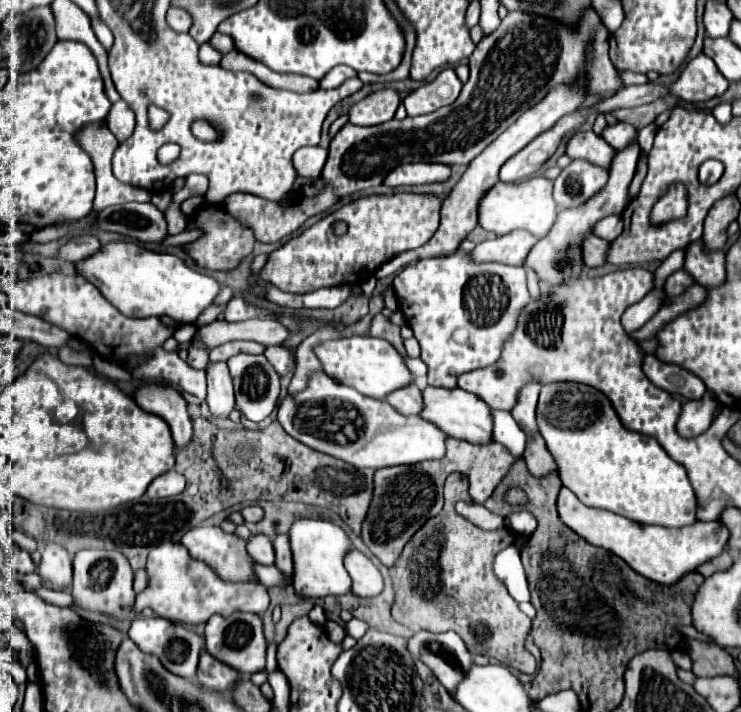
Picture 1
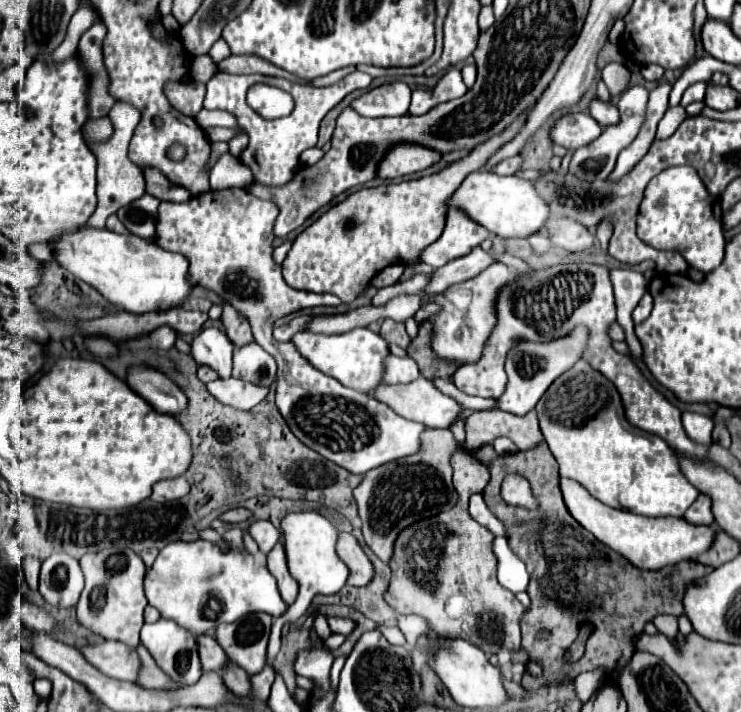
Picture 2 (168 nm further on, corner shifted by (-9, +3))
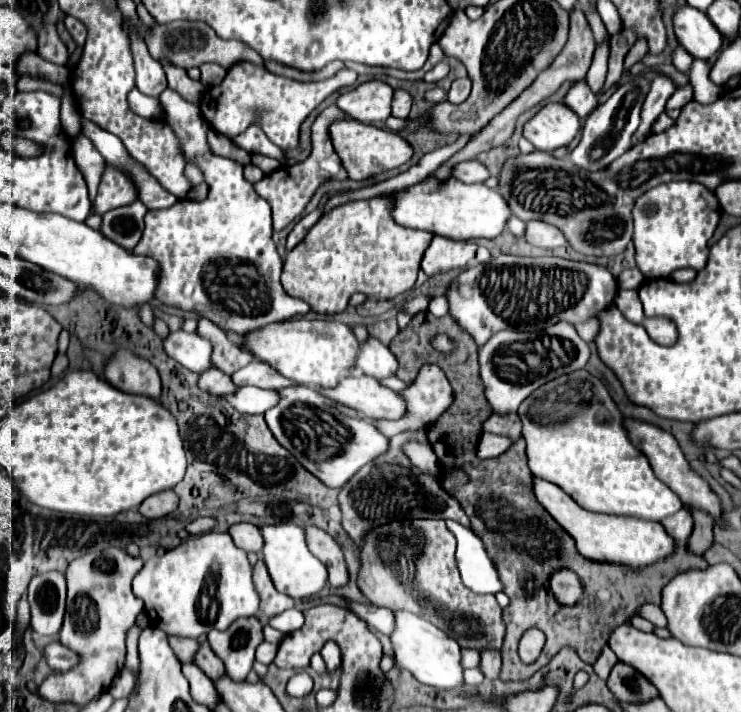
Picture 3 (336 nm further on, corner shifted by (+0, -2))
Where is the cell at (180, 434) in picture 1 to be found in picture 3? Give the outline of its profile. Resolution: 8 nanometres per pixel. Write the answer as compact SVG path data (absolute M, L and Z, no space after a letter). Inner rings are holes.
M118 350L114 358L106 364L104 378L114 388L128 394L140 394L154 400L158 400L162 394L158 370L150 362L126 350Z

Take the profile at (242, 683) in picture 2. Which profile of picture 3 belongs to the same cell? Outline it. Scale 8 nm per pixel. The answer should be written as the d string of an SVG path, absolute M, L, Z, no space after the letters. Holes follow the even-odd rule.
M200 642L200 650L194 658L194 664L198 668L202 668L202 672L206 672L206 676L210 676L210 680L220 680L222 676L226 676L226 668L224 668L222 660L208 648L208 642Z

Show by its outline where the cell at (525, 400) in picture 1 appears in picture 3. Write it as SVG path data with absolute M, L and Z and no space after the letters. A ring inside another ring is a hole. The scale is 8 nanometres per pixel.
M558 322L540 332L512 332L504 330L494 334L486 346L478 350L480 376L486 388L486 398L494 414L516 412L518 406L548 380L580 370L590 358L590 346L578 336L576 328L568 322Z

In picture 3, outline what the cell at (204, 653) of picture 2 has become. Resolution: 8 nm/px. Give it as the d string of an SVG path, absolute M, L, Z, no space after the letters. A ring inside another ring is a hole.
M170 636L168 640L170 640L170 646L174 648L176 658L178 658L182 664L194 662L194 656L196 656L196 652L198 652L198 640L180 638L180 636Z

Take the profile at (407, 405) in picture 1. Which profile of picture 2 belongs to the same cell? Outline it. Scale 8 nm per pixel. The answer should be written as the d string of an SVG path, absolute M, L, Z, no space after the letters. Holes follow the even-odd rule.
M387 355L385 371L383 371L383 383L395 385L395 383L411 383L419 377L417 363L411 357L397 357L397 355Z

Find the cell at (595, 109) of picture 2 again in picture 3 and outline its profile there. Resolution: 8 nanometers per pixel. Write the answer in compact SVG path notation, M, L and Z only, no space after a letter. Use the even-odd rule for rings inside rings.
M582 80L582 82L576 82L576 84L568 90L564 102L566 102L580 118L588 118L588 116L596 110L596 106L598 106L598 96L596 96L596 94L588 88L588 84Z

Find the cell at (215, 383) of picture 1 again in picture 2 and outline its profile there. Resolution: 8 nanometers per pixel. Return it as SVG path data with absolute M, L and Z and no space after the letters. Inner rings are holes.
M217 327L201 329L191 341L191 357L197 361L197 365L207 365L219 371L221 379L231 377L233 349L233 343Z

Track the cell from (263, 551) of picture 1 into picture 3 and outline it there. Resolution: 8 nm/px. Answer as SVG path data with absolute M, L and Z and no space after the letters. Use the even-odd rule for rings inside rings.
M234 524L234 526L230 526L228 534L232 536L234 544L238 548L242 548L244 552L256 552L258 554L262 550L262 544L264 544L262 532L254 524Z

